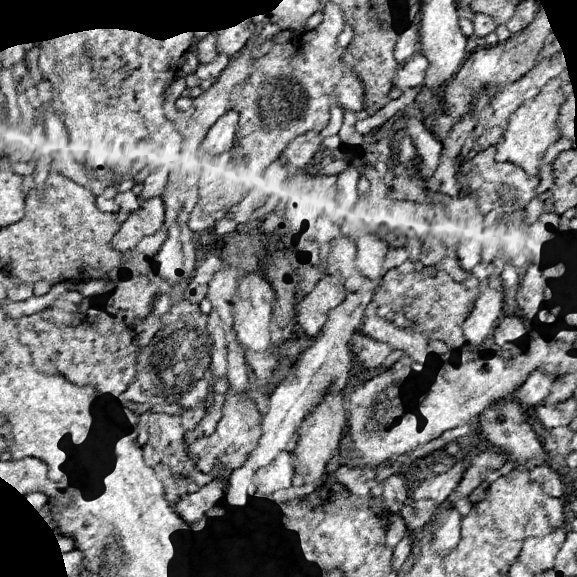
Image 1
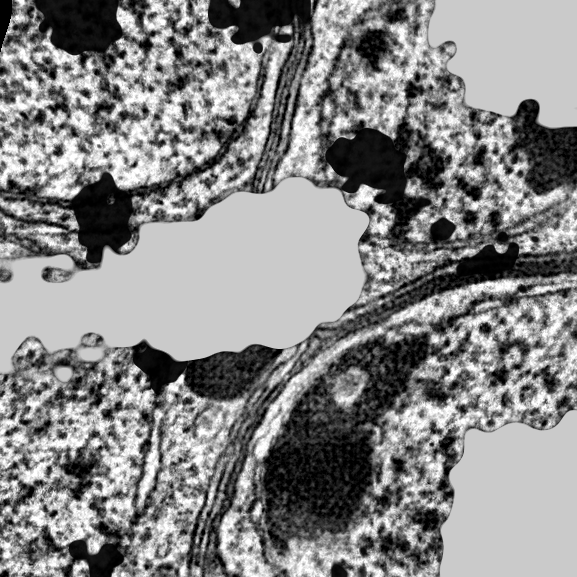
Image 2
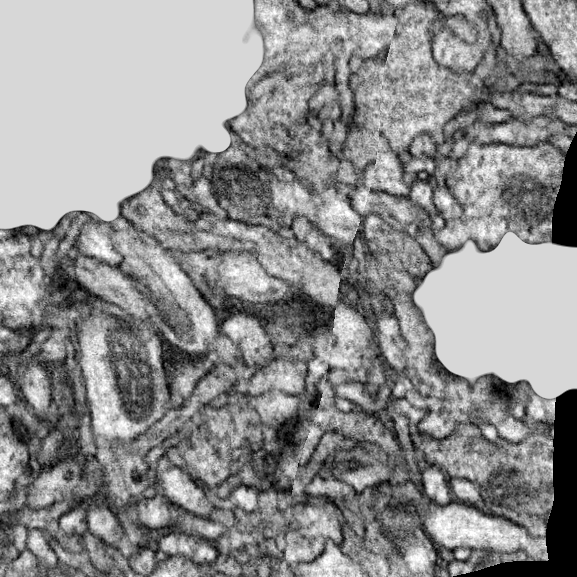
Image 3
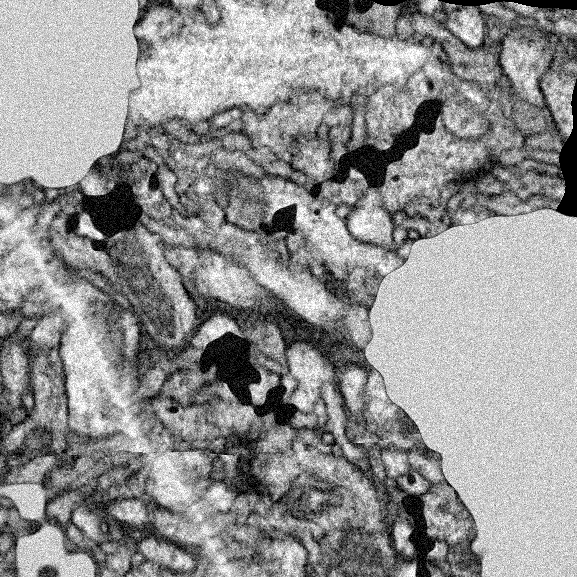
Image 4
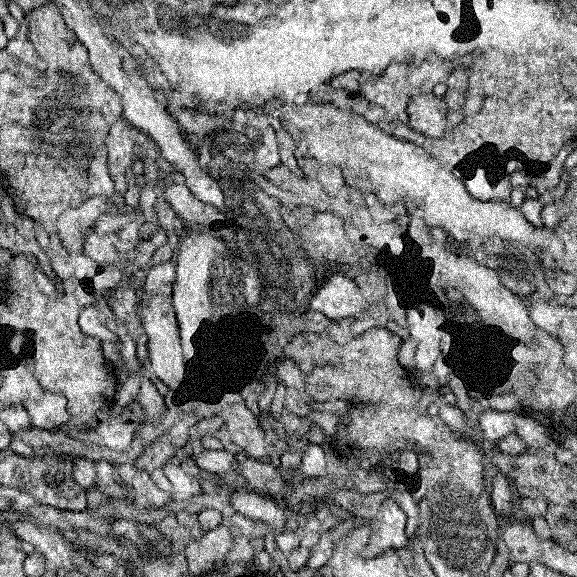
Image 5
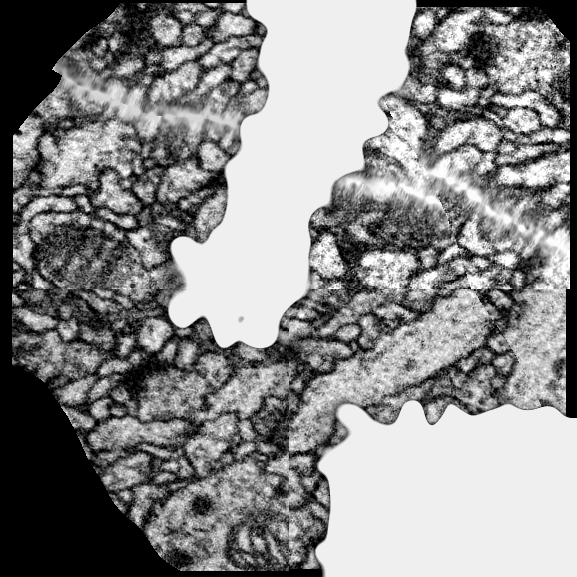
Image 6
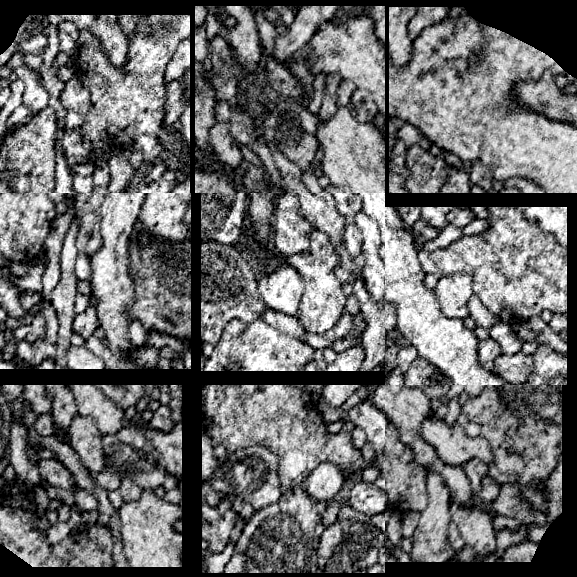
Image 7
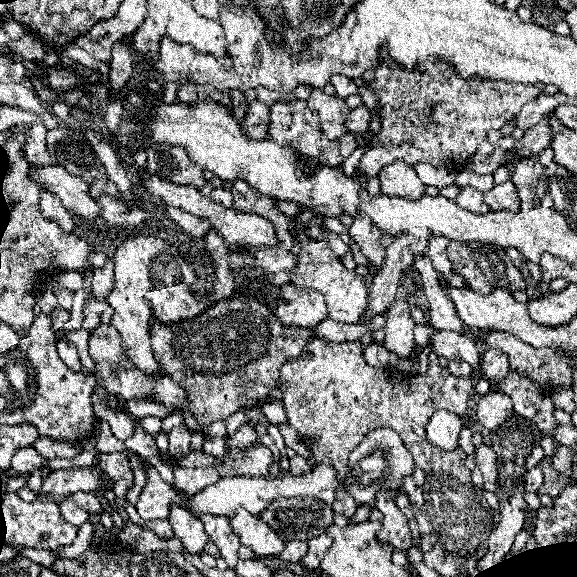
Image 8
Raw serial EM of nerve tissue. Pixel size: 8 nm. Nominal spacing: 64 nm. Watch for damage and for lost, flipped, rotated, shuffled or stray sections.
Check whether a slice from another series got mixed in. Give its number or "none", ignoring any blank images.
2

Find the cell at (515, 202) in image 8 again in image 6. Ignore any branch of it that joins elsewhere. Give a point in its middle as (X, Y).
(293, 495)

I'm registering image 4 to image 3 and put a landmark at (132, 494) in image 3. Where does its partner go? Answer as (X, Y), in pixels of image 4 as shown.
(121, 491)

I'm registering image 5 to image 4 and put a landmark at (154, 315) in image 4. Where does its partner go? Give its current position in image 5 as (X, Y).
(274, 279)

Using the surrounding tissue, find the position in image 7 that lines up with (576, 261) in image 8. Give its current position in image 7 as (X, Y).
(501, 422)

